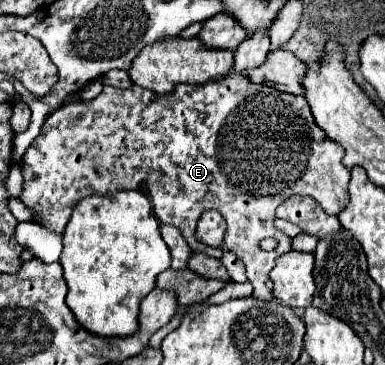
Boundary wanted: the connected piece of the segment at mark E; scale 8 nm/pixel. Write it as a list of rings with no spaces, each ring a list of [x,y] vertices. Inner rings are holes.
[[[236,71],[216,83],[204,83],[204,87],[180,85],[172,95],[156,95],[138,85],[128,89],[106,85],[96,99],[64,103],[48,115],[40,135],[24,155],[24,193],[20,199],[34,209],[46,229],[62,233],[74,209],[74,197],[76,203],[80,203],[80,199],[88,195],[110,195],[124,189],[144,191],[154,203],[156,219],[178,227],[192,251],[216,259],[220,259],[224,251],[232,251],[246,267],[246,277],[254,287],[252,295],[270,301],[274,297],[266,287],[266,275],[276,265],[276,259],[292,249],[292,237],[274,225],[276,207],[298,193],[314,197],[328,215],[338,215],[348,203],[350,181],[350,171],[342,165],[342,157],[342,147],[336,147],[314,123],[304,95],[290,95],[256,85]],[[208,209],[220,211],[228,225],[222,247],[208,247],[196,239],[196,223]],[[266,237],[278,241],[274,251],[260,249],[260,241]]]

